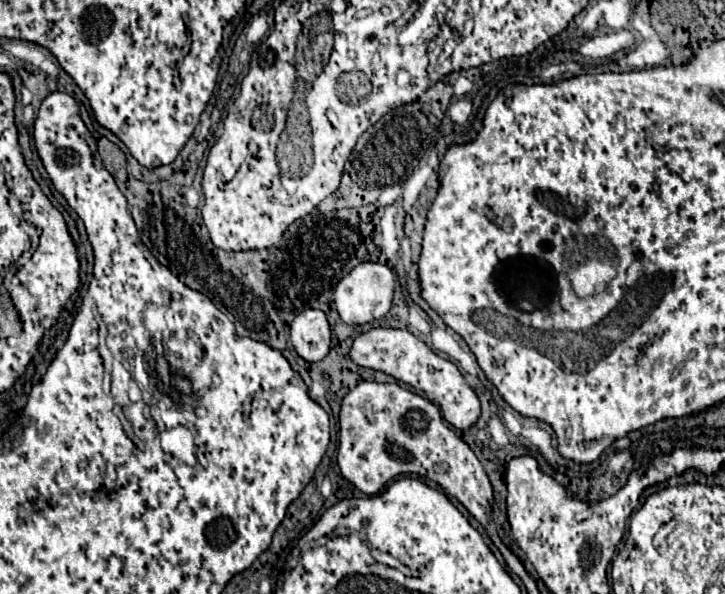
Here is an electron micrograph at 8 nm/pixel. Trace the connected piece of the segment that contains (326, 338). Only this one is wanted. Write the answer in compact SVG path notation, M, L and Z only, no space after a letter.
M314 308L300 312L290 324L290 338L300 358L306 362L322 360L330 350L330 326L326 314Z

